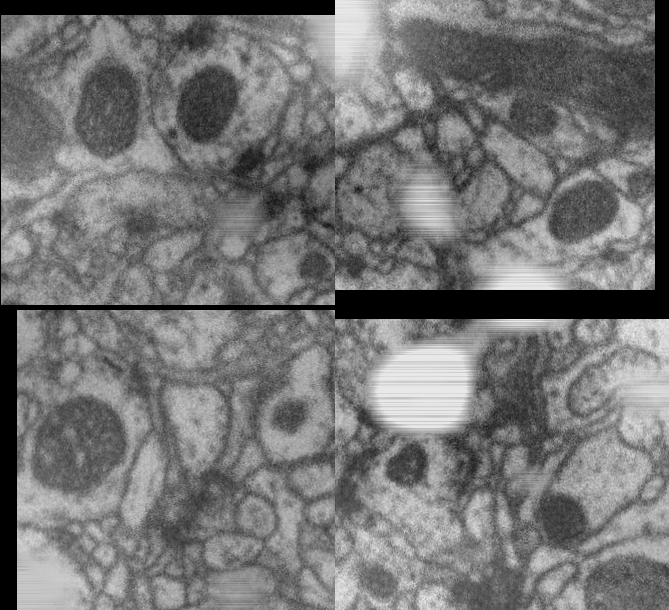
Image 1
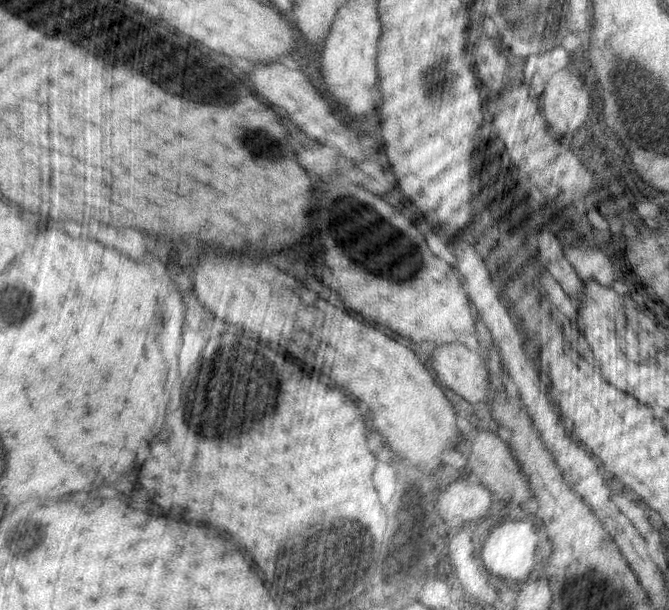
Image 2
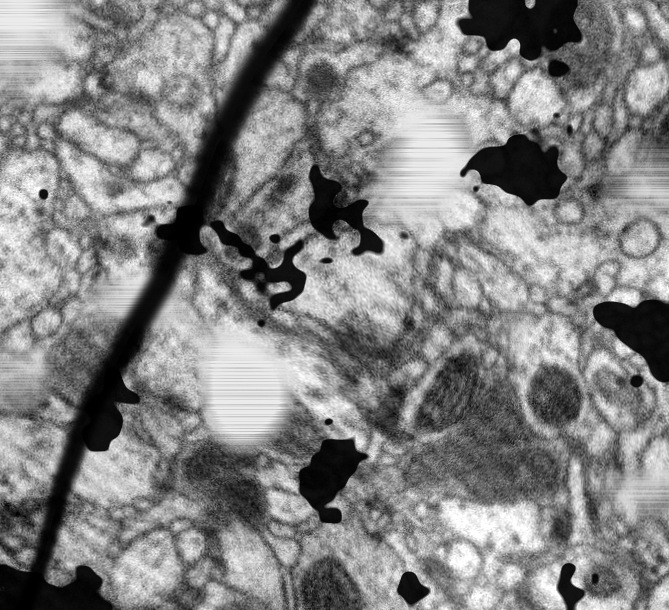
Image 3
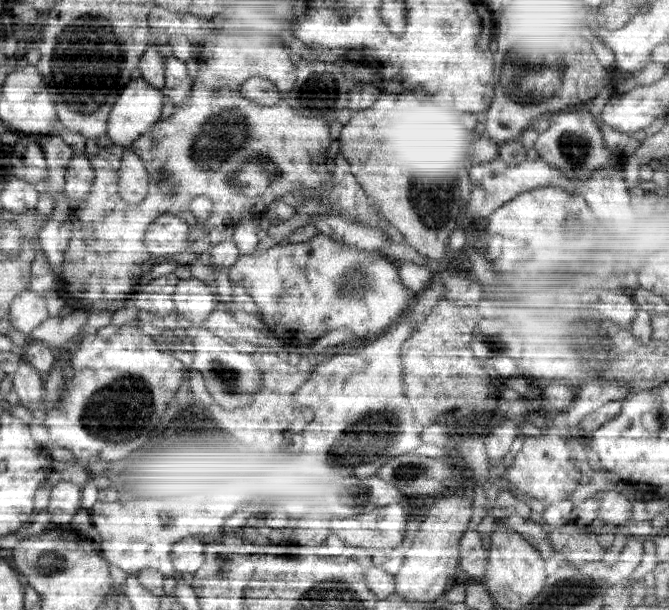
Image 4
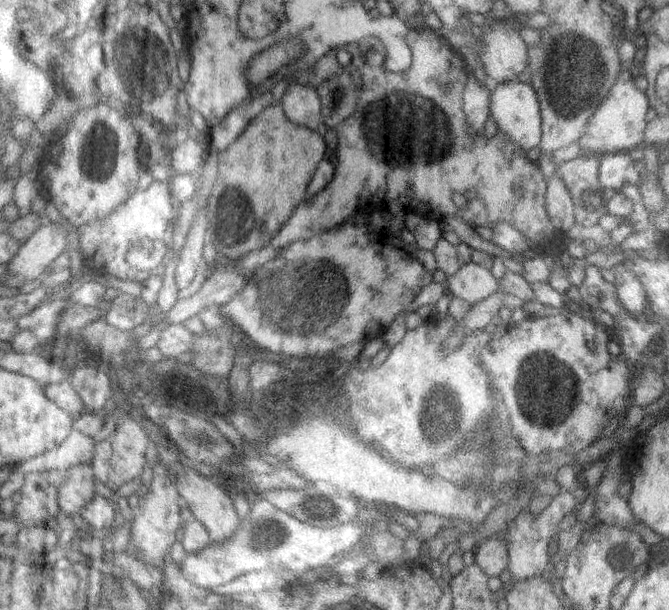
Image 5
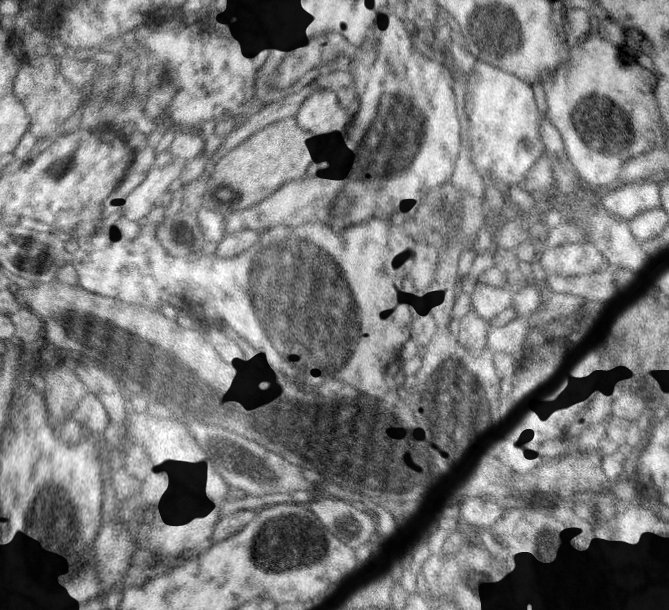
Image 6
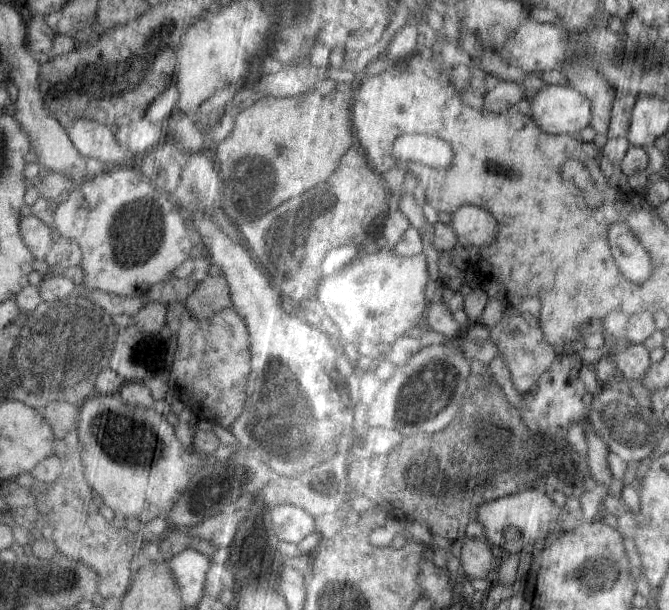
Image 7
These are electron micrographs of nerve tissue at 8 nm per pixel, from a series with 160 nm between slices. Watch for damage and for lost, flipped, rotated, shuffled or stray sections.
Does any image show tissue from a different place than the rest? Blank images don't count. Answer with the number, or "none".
2

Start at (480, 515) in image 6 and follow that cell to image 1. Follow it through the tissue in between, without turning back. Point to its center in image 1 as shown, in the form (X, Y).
(165, 255)

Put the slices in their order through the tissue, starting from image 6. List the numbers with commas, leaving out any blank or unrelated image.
6, 1, 5, 4, 3, 7

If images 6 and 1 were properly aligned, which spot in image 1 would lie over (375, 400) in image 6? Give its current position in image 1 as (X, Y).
(31, 77)

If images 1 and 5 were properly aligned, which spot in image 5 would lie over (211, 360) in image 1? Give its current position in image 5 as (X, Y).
(524, 56)

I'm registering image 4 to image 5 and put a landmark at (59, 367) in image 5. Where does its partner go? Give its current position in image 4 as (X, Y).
(603, 382)

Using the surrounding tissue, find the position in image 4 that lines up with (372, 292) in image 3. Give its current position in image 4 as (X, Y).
(282, 303)

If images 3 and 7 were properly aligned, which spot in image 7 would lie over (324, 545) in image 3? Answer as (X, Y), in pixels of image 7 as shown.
(331, 564)

